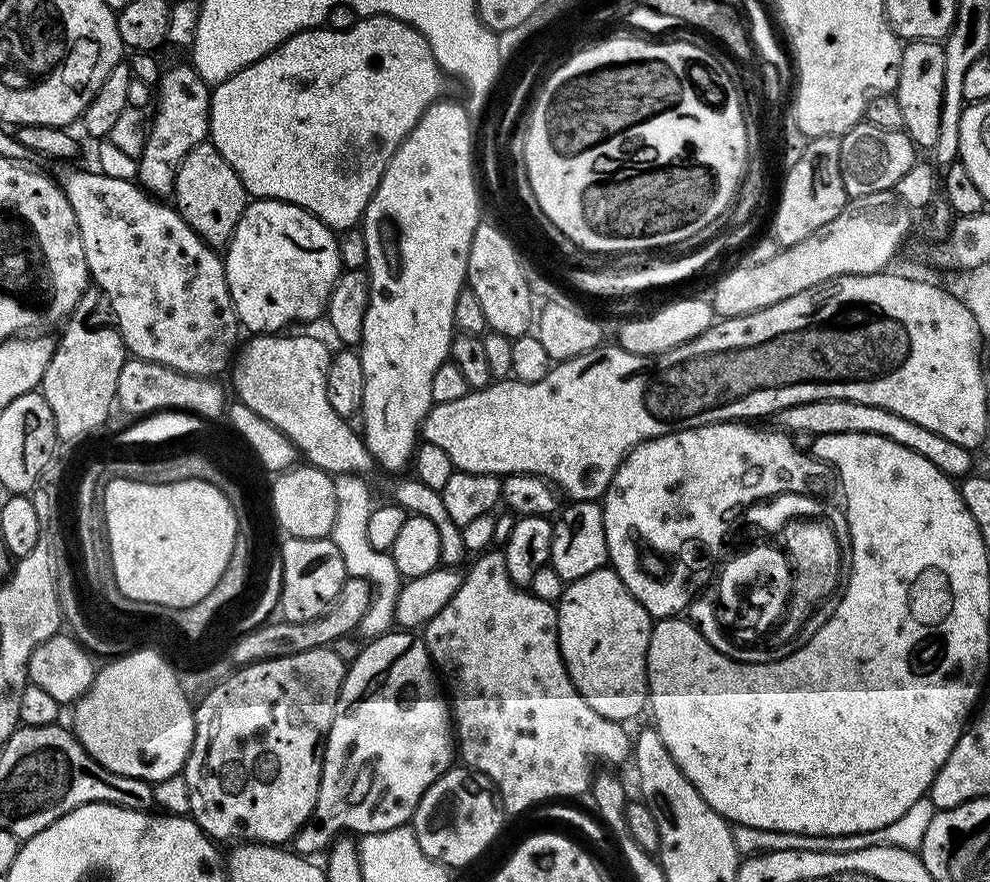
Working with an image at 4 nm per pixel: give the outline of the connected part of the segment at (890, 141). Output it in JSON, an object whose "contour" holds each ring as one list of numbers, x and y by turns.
{"contour":[[861,122,839,137,839,142,842,182,849,197,895,189,898,178,918,163,918,149,903,130,882,130,882,126]]}

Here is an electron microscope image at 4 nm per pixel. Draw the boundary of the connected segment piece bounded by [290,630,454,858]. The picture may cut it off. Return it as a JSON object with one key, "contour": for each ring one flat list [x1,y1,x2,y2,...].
{"contour":[[389,630,366,644,356,661,347,665,344,674,334,722,324,747,318,802,303,828,290,841,291,851,297,856,315,857,315,852,323,853,341,834,367,834,405,827,425,790,454,764,454,721,450,704,438,683,423,639,412,630]]}

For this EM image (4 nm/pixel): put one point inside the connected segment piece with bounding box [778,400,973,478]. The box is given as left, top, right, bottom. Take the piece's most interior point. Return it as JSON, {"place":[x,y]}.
{"place":[824,417]}

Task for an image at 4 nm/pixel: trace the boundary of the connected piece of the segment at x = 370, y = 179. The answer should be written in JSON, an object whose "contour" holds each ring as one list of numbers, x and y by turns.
{"contour":[[366,16,357,19,356,24,345,32,335,32,327,26,308,28,304,32,294,34,258,62,238,70,238,74,226,78,226,82,215,85,211,89,208,135,210,142,222,154,222,158,226,158,230,166,234,166,234,174,238,174,249,197,261,200,281,200,287,204,293,204,314,214,333,230,355,228,363,221,364,211,368,209,382,174,387,170,390,158,396,152,396,145,408,137,410,130,414,130,414,126,422,118,422,114,426,114,428,107,445,95,444,80,446,81,446,73,438,66,426,38,422,38,418,30,414,30,401,20,395,20,389,16]]}

